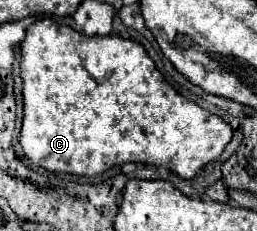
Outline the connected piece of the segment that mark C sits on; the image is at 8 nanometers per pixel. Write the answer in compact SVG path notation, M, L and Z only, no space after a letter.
M41 17L35 23L31 23L27 27L27 35L21 41L21 79L23 79L23 123L21 123L21 135L19 135L19 143L25 151L25 155L31 159L33 165L43 167L47 171L53 173L73 173L73 175L99 175L115 165L123 165L123 163L131 163L131 161L141 161L147 165L163 165L169 167L171 171L175 171L179 177L183 179L191 179L197 175L197 171L207 163L213 161L221 155L221 151L225 149L225 145L231 141L233 129L229 123L225 123L223 119L219 119L217 115L209 113L207 109L199 107L197 103L187 101L181 93L177 93L165 79L163 75L157 71L155 63L151 61L151 57L147 55L145 47L137 41L131 39L123 39L119 35L85 35L85 33L77 33L75 29L71 29L69 25L59 25L49 17Z

